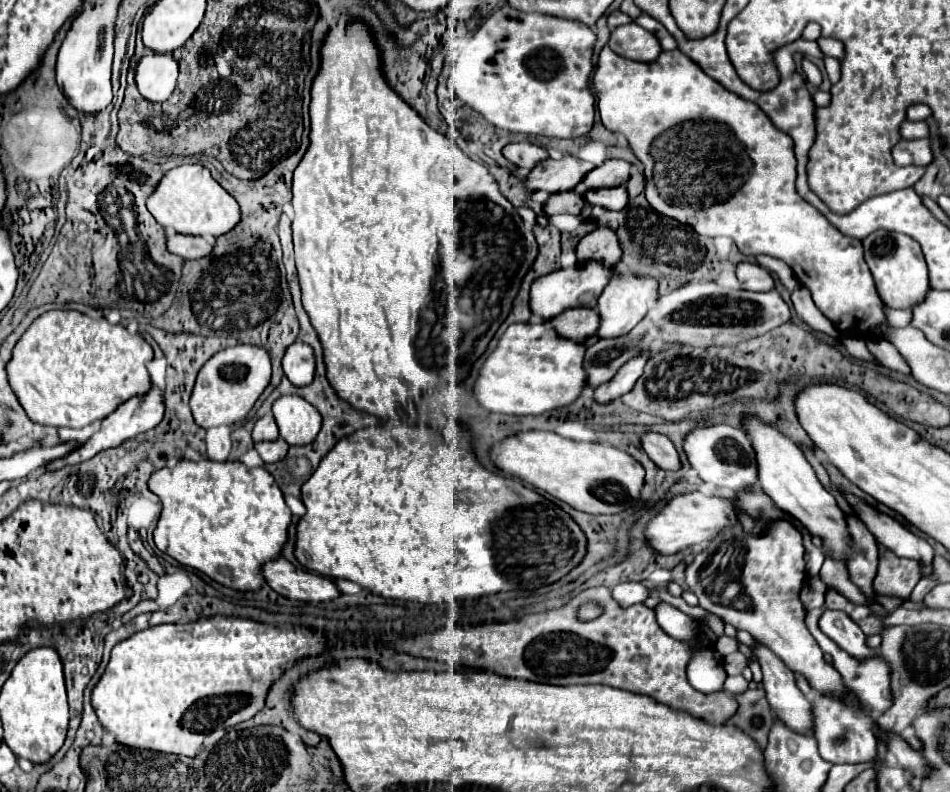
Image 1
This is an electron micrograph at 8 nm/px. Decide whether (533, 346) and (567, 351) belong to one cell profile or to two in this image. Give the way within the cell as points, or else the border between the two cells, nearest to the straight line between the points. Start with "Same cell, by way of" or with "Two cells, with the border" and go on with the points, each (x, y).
Same cell, by way of (562, 353)

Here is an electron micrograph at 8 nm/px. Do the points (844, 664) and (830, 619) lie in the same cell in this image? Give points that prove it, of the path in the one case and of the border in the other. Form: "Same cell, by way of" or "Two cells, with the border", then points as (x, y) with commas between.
Two cells, with the border (827, 609), (819, 618), (819, 628), (839, 648), (845, 649), (850, 655), (858, 659), (876, 656), (877, 652)

